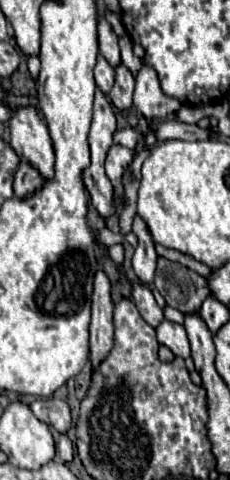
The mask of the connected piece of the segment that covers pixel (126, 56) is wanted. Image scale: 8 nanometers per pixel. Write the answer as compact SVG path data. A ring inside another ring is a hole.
M125 34L125 36L121 36L119 46L121 46L121 58L123 58L123 64L129 68L129 72L131 72L133 76L137 76L139 68L143 66L143 62L141 62L133 52L131 52L131 40L129 40L129 36L127 36L127 34Z

